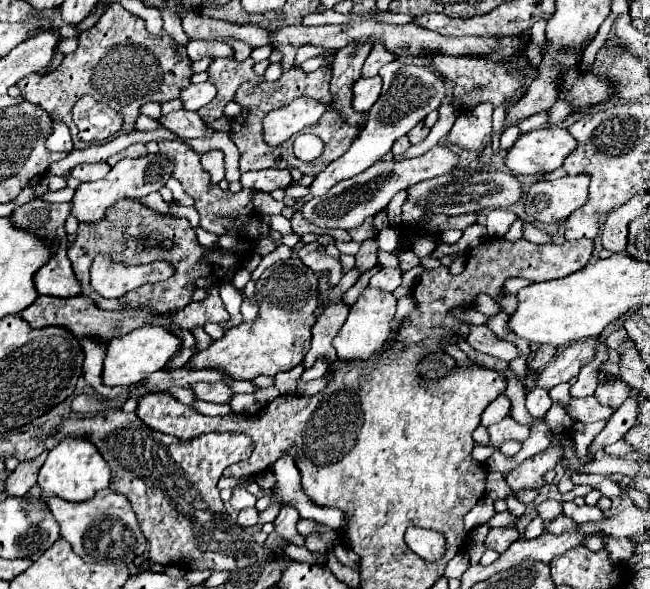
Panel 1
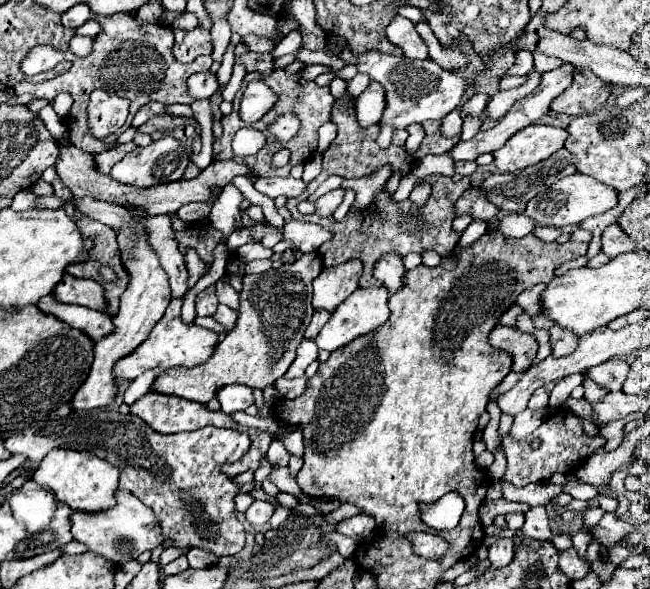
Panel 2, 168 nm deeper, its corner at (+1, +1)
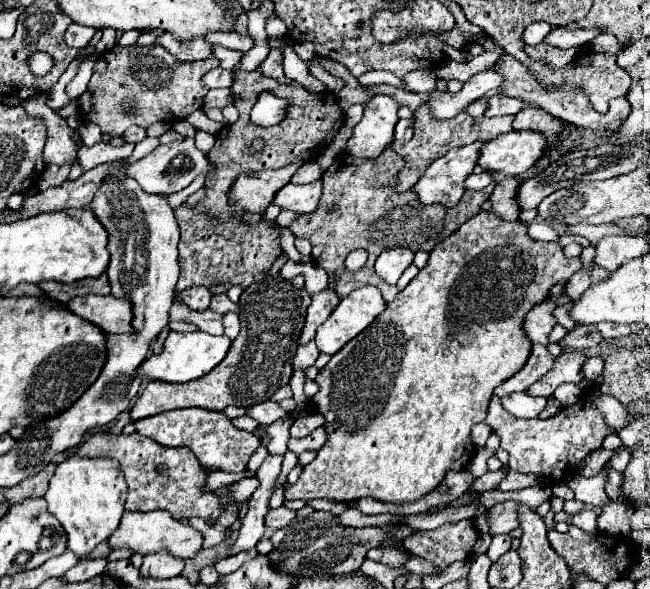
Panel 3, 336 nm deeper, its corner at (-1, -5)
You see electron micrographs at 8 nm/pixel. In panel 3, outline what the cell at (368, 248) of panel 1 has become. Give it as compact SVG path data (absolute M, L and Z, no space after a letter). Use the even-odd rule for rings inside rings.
M325 289L321 293L315 293L311 299L313 301L311 301L307 315L305 315L305 325L303 325L303 331L299 337L299 345L307 345L309 341L315 339L317 327L333 313L333 309L339 303L339 297L335 295L333 289Z

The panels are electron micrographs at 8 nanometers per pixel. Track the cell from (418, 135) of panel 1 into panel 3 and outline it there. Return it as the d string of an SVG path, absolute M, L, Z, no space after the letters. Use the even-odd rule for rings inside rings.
M421 105L415 111L415 135L411 141L393 141L391 149L401 155L405 159L405 167L399 173L399 185L397 191L409 191L411 185L415 185L415 181L427 171L427 167L431 165L431 161L447 155L447 151L455 149L455 147L463 147L475 141L487 141L487 139L495 139L499 133L507 133L511 131L511 123L513 123L515 115L503 115L503 117L471 117L467 111L455 115L455 119L447 119L447 121L435 121L435 117L431 117L431 109L427 109L425 105Z

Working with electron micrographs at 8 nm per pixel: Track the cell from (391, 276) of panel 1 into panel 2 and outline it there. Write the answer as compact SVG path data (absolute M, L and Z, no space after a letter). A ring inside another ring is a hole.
M385 255L385 257L381 257L379 263L373 269L375 279L379 279L391 293L401 289L403 273L405 273L405 267L403 267L403 259L399 255Z

